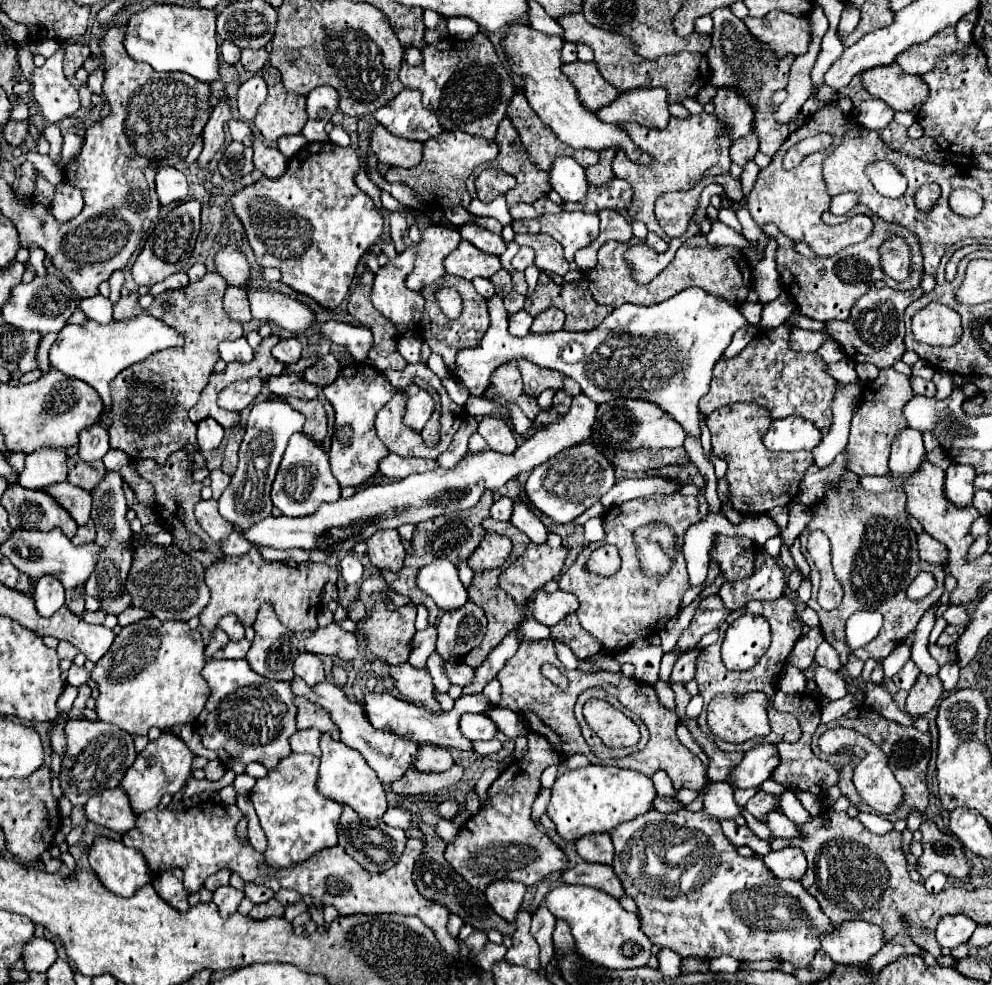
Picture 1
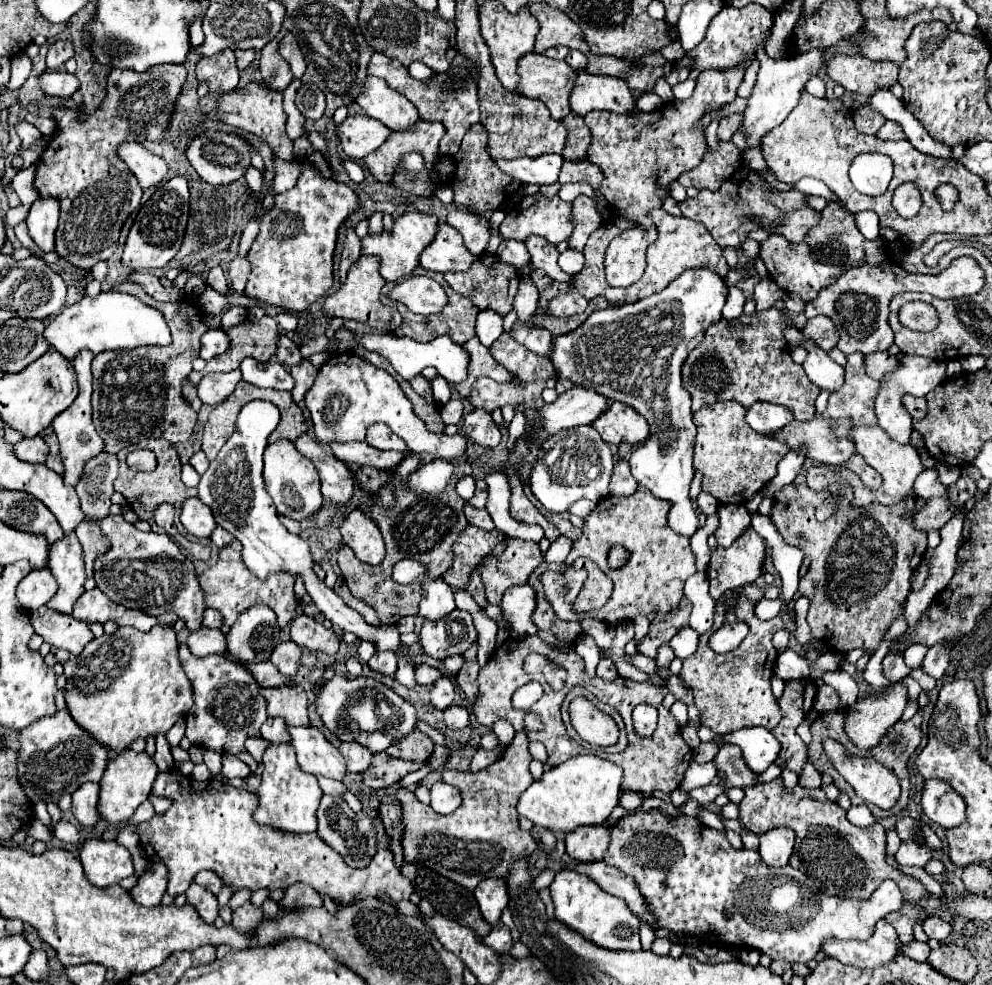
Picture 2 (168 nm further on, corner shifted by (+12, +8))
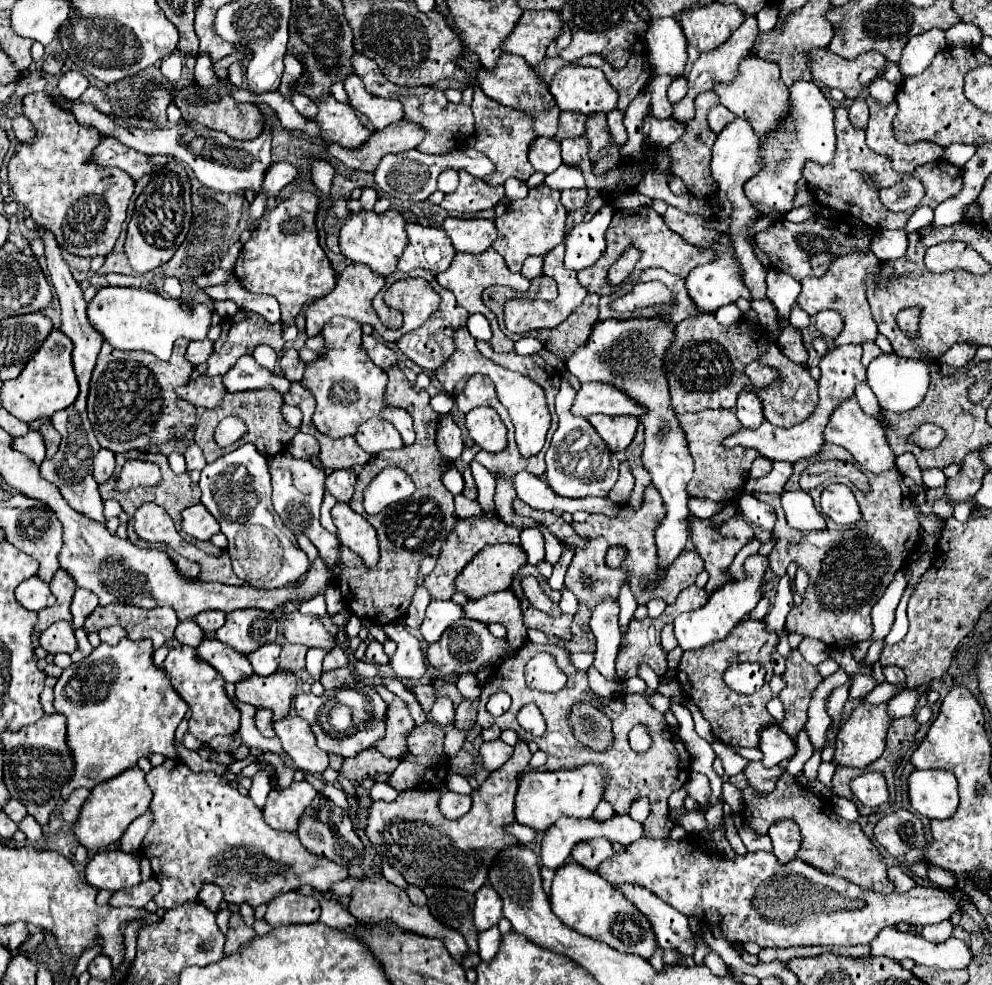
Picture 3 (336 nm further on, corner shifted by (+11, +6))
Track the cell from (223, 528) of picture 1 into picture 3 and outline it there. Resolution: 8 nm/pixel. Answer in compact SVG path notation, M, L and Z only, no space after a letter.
M197 503L183 511L183 531L199 541L207 541L219 533L219 523L201 503Z

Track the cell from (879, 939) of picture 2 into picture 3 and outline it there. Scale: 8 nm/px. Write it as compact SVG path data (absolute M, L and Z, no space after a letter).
M885 927L877 935L877 939L873 939L871 955L885 955L885 957L889 957L893 961L913 959L917 965L927 965L927 967L937 967L937 969L965 969L973 961L973 953L971 953L969 945L965 941L961 941L961 939L949 937L945 943L935 945L935 943L925 941L921 935L917 935L913 931L899 931L895 927Z

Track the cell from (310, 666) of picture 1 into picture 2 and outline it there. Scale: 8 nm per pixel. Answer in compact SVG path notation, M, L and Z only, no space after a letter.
M294 641L288 643L280 643L274 651L270 661L280 669L280 673L284 675L294 675L300 667L300 659L302 659L302 651L300 645L296 645Z

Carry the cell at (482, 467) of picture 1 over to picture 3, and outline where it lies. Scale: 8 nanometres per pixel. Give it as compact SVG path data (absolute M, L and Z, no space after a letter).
M585 383L575 397L571 413L577 417L589 417L593 413L603 415L633 415L643 417L647 409L631 399L627 393L609 383Z

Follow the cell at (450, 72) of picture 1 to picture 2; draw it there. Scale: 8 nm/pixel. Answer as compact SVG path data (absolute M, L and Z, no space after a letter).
M376 53L368 63L368 73L376 77L384 77L388 85L400 93L404 93L418 109L420 117L426 121L440 121L446 125L444 141L440 143L440 151L446 155L454 155L460 149L460 141L466 131L480 121L480 99L478 99L478 71L468 69L464 65L452 65L444 73L434 73L428 81L414 79L400 61L392 57L384 57L384 53Z

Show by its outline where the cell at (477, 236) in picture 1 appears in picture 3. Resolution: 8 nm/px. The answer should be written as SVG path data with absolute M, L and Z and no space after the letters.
M447 217L443 229L453 241L457 251L483 253L497 239L497 229L493 219L457 219Z

